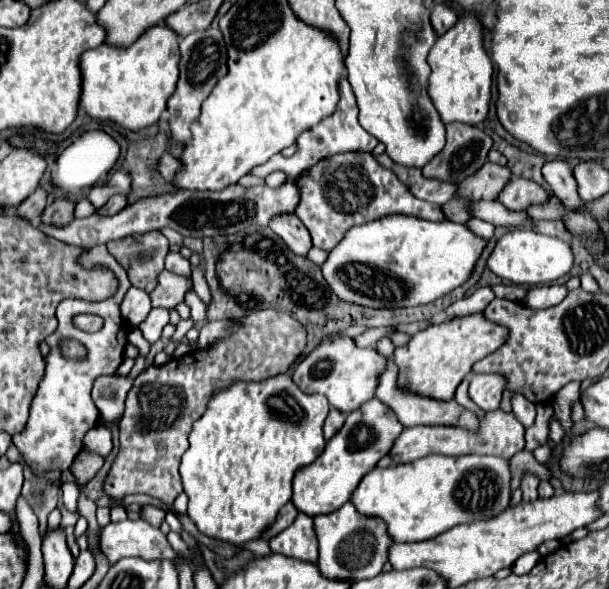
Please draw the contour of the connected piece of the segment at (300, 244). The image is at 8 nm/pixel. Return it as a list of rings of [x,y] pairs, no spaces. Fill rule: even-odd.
[[[295,214],[275,216],[275,220],[271,220],[269,228],[277,236],[281,236],[285,240],[285,244],[291,248],[291,252],[297,256],[305,256],[309,252],[309,248],[313,246],[309,230],[301,224],[301,220]]]

